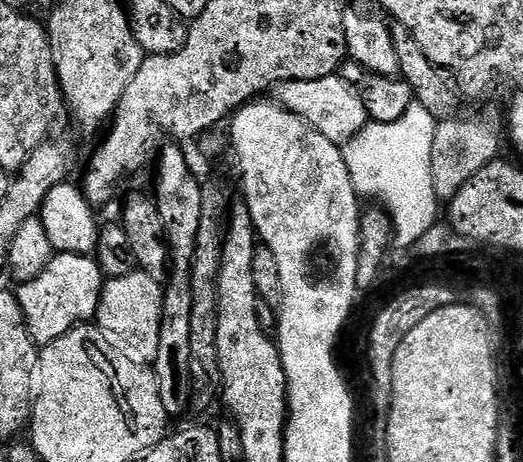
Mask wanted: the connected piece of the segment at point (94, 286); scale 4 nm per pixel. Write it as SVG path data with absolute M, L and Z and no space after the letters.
M64 252L52 255L49 266L45 266L45 270L41 270L33 282L25 282L17 288L21 310L33 342L40 346L51 344L69 334L69 330L94 321L104 283L105 277L99 269L98 259Z

